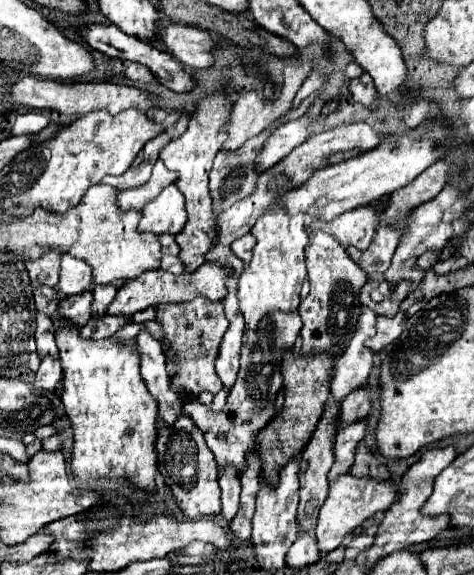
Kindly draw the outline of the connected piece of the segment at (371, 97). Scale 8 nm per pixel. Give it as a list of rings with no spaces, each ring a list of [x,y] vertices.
[[[363,73],[363,75],[357,77],[357,79],[351,79],[351,81],[349,81],[349,91],[351,91],[351,95],[353,95],[353,99],[355,99],[357,103],[363,103],[363,105],[369,107],[371,111],[379,105],[379,103],[377,103],[377,89],[375,89],[375,85],[373,85],[373,79],[371,79],[367,73]]]

